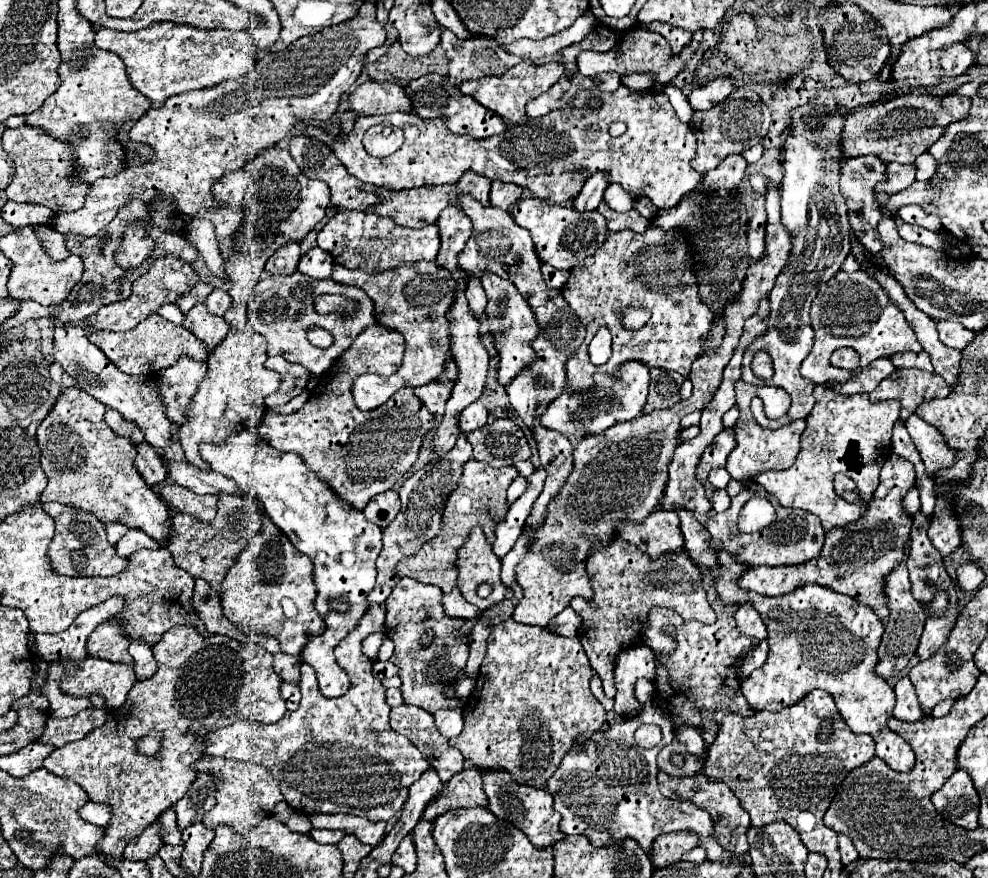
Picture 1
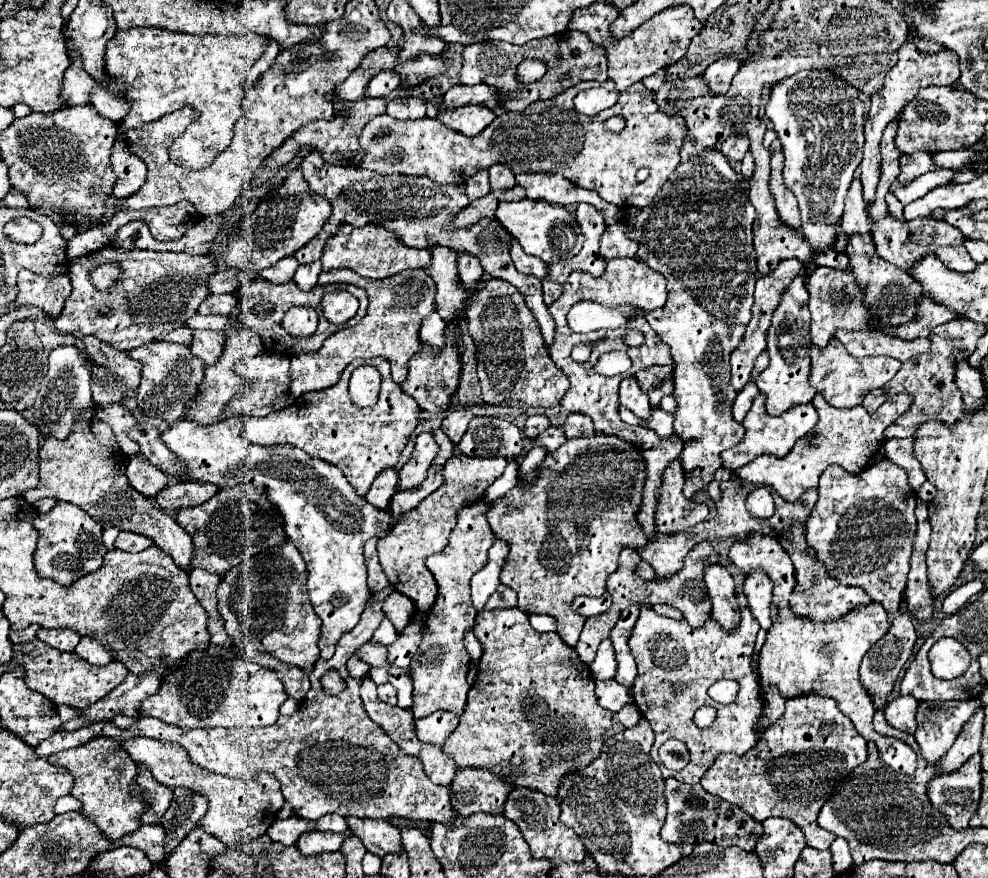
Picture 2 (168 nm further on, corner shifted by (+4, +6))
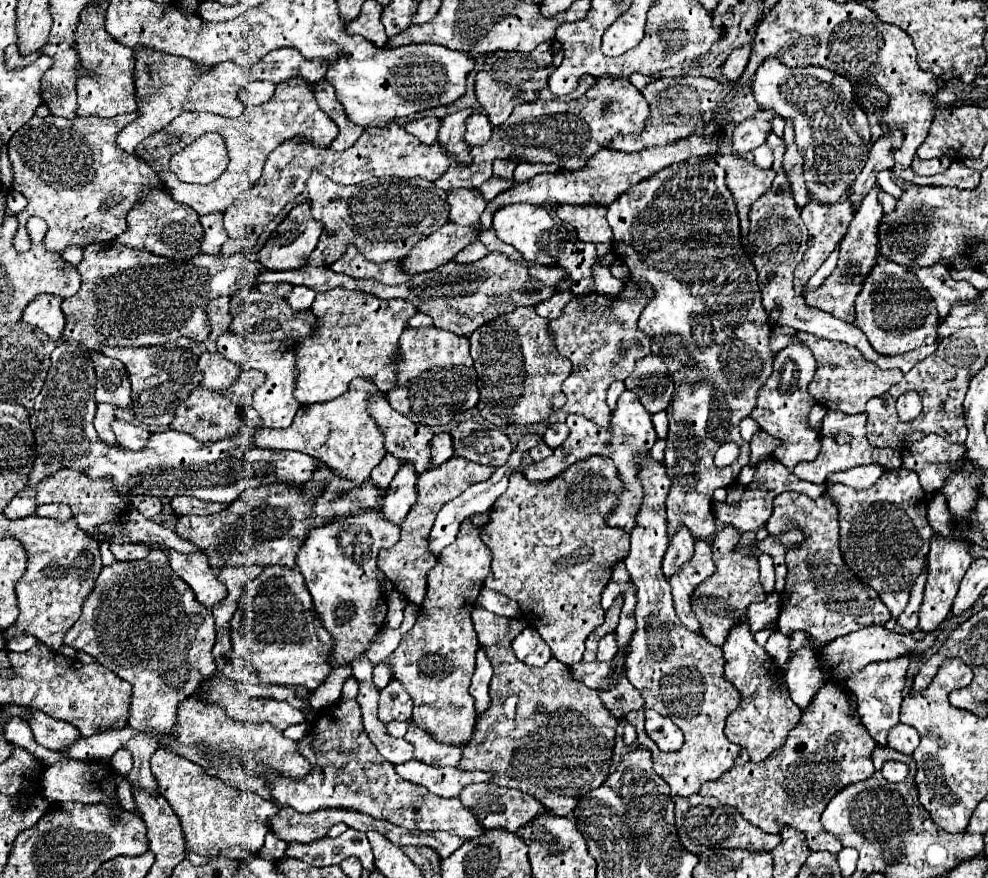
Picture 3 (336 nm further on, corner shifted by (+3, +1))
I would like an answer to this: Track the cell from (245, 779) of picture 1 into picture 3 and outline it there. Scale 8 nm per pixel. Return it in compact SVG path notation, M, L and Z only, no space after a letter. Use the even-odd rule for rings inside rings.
M157 749L151 757L151 773L157 777L159 793L169 801L173 811L177 813L185 841L197 853L205 853L205 849L229 849L233 845L241 845L245 849L257 851L263 845L267 835L267 819L277 813L277 805L265 801L249 791L239 791L229 785L223 785L215 777L205 775L205 771L191 761L183 761L171 751Z

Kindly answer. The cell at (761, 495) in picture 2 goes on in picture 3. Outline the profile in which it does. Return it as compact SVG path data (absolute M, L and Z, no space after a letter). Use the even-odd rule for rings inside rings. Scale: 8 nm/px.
M783 493L773 501L773 505L773 515L767 521L767 531L771 535L785 531L785 525L797 525L807 535L801 547L787 553L787 583L781 593L781 613L777 629L783 635L803 631L819 647L861 627L885 625L891 619L889 609L883 605L879 595L845 565L841 557L839 509L833 499L827 493L817 499L809 499L799 493ZM801 563L811 565L805 565L801 571Z

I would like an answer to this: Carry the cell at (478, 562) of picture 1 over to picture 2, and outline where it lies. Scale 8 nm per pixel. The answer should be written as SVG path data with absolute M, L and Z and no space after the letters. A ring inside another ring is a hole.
M482 500L474 506L462 508L458 524L450 534L448 546L440 554L432 554L426 558L426 566L438 582L440 596L434 604L438 614L428 614L426 636L410 662L414 682L412 712L416 718L424 718L436 710L450 710L456 716L464 712L466 694L470 690L466 682L470 658L464 648L464 632L474 626L476 618L476 610L470 598L470 578L488 562L488 548L494 542L494 532L488 524L486 512L488 504Z

